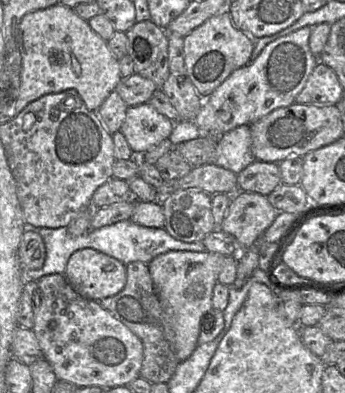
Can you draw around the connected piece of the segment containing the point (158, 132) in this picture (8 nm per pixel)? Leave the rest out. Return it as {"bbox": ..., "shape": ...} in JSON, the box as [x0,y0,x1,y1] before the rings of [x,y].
{"bbox":[119,102,175,156],"shape":[[[147,102],[129,107],[119,130],[125,136],[134,155],[142,156],[169,138],[174,125],[175,122]]]}

